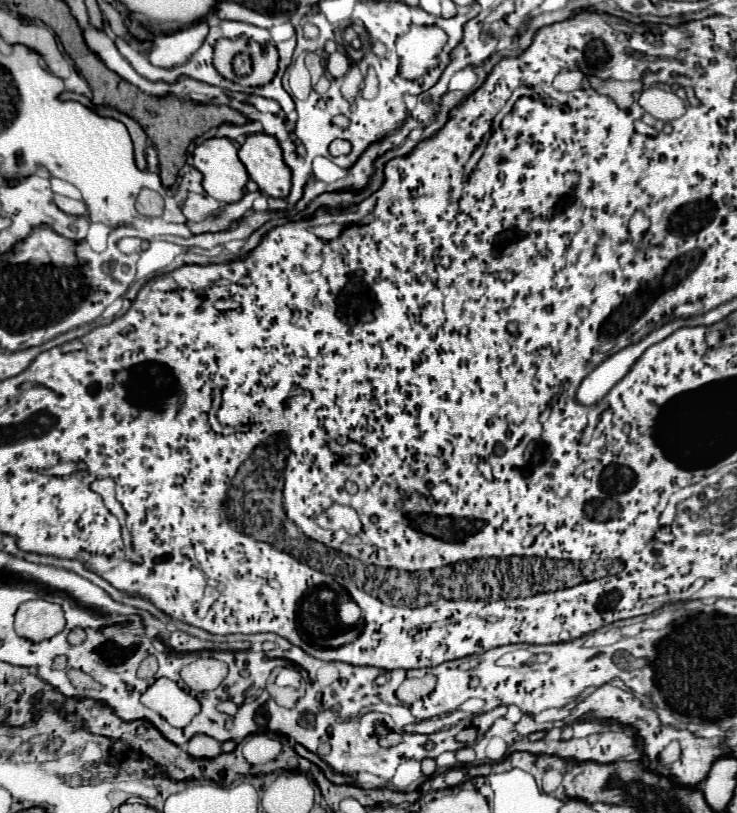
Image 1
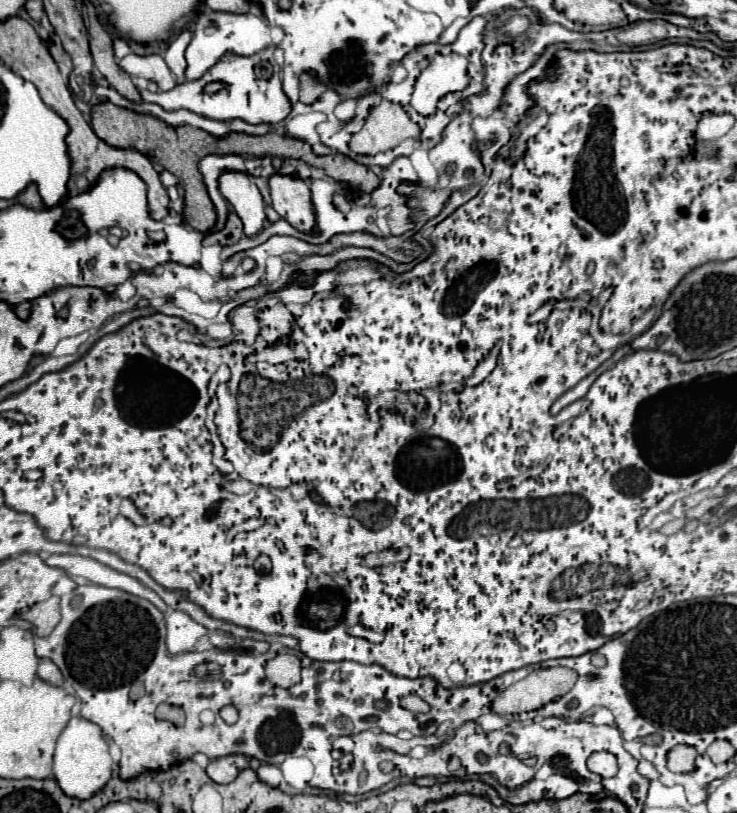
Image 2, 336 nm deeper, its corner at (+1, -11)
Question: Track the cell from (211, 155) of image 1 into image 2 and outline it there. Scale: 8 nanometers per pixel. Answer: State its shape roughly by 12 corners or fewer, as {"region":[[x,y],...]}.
{"region":[[225,172],[219,188],[241,218],[245,236],[267,222],[265,202],[251,178]]}

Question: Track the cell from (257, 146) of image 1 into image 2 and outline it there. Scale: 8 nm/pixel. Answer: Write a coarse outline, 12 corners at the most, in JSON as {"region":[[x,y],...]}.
{"region":[[271,176],[271,204],[281,218],[315,234],[309,184]]}

